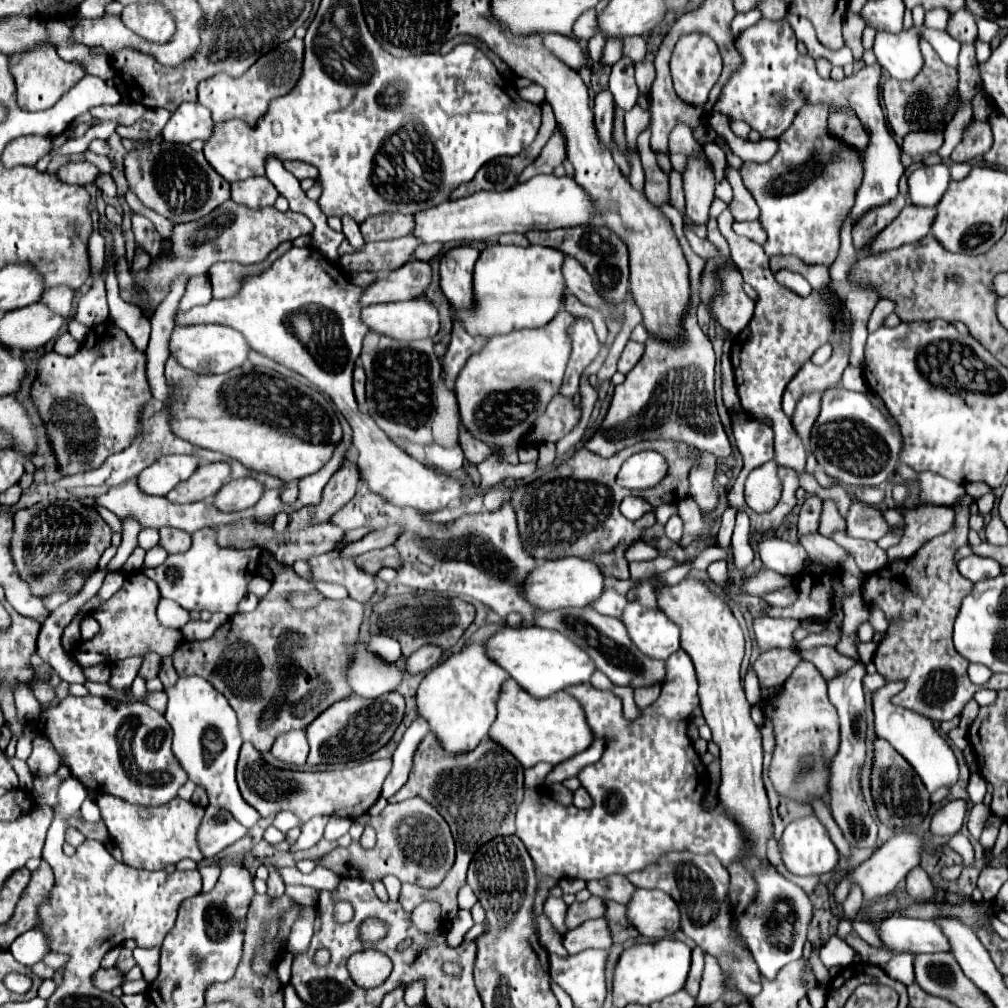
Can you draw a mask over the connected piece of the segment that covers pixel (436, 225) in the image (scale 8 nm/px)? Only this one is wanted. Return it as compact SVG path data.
M534 176L532 180L504 192L482 190L460 200L446 200L428 210L420 210L414 214L412 236L416 236L422 244L474 242L474 240L496 238L508 232L524 234L528 230L554 230L554 228L582 226L582 224L588 224L590 216L594 214L596 210L592 206L592 200L588 198L586 192L582 192L582 188L574 182L574 178Z

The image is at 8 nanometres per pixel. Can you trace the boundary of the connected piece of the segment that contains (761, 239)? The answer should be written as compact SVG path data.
M734 222L732 228L736 234L742 234L742 236L746 236L746 238L750 238L762 246L766 244L766 232L760 228L758 222Z

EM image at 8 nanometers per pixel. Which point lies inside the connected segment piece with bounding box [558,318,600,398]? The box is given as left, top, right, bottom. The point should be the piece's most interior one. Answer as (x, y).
(585, 346)

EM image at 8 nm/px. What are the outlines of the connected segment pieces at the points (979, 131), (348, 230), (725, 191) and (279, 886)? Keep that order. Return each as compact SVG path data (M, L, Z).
M970 122L962 142L952 152L952 160L968 162L972 158L984 156L984 152L988 152L990 146L992 146L992 132L988 128L988 122Z
M342 216L342 232L344 232L344 236L350 240L350 244L354 246L354 248L362 248L364 246L364 240L362 240L362 234L360 234L360 228L358 228L358 224L350 218L350 216Z
M724 178L724 180L720 180L720 182L716 184L716 198L724 200L726 204L730 204L730 202L732 202L732 188L730 188L730 184L728 184L728 180L726 180L726 178Z
M270 866L270 876L268 876L268 880L266 880L266 886L268 886L266 894L268 894L270 898L280 898L280 896L284 894L284 882L282 882L282 878L278 876L278 872L274 870L274 866Z

